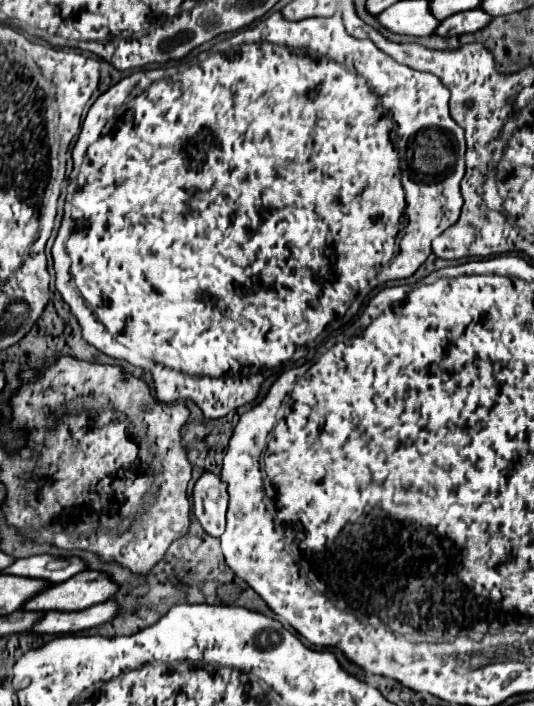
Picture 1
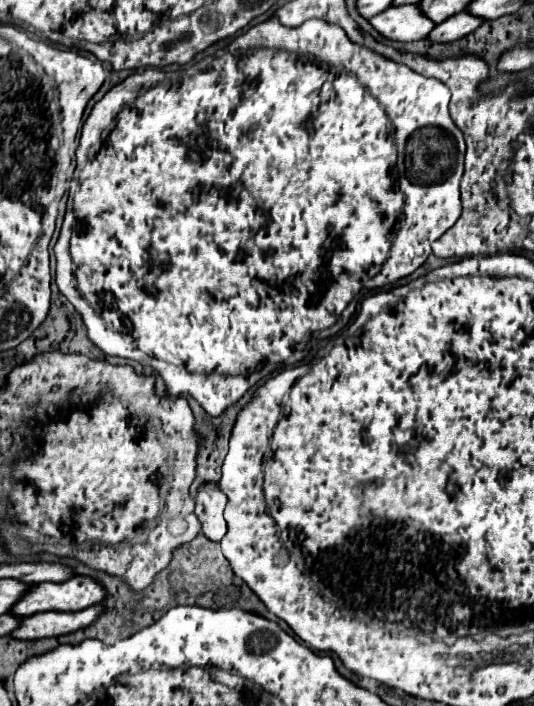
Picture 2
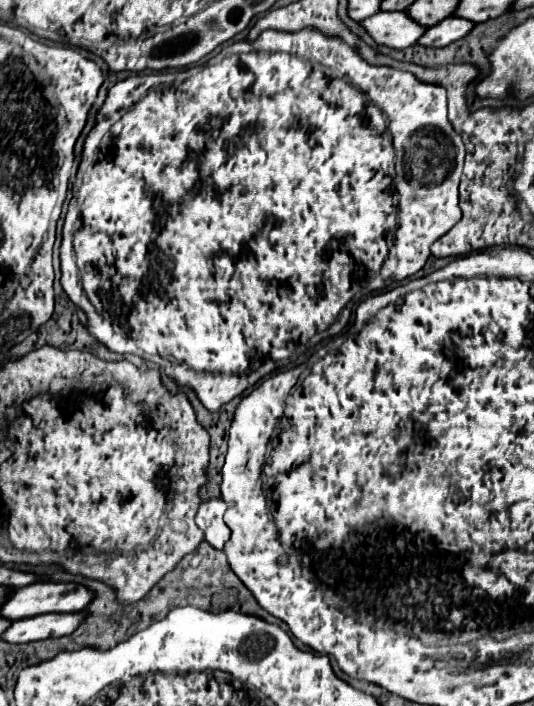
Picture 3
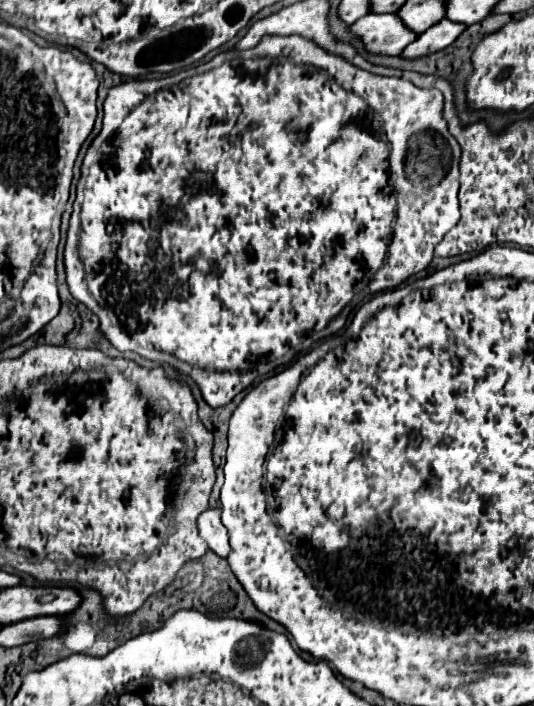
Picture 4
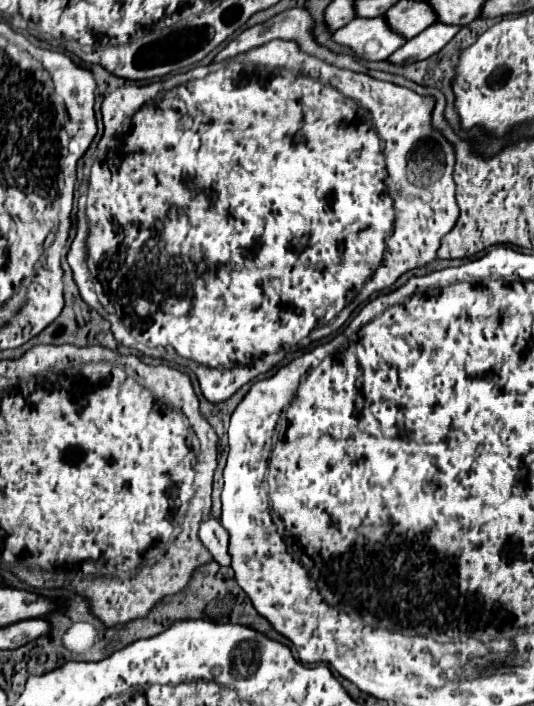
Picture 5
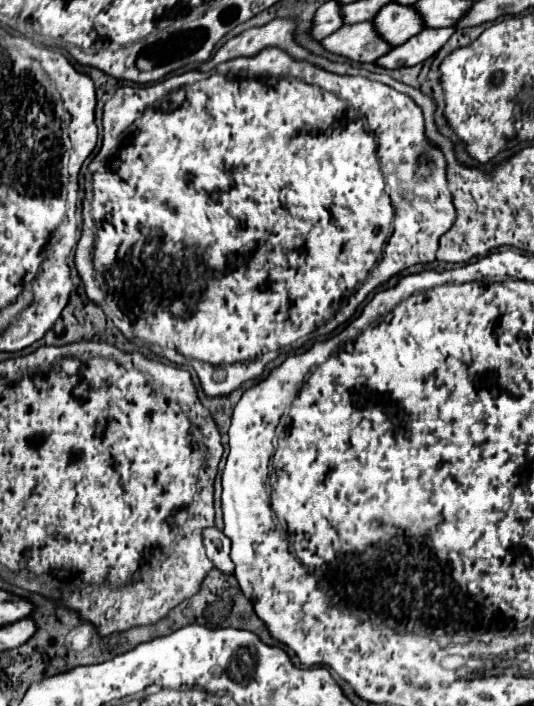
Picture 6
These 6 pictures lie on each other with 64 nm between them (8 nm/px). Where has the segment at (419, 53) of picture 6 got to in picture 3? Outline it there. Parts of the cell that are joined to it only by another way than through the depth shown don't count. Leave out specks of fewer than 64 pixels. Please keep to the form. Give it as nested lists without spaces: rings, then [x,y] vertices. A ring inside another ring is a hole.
[[[448,16],[448,20],[442,20],[440,24],[428,28],[426,34],[418,42],[422,46],[442,48],[442,46],[448,46],[448,44],[460,40],[462,36],[466,36],[470,32],[470,28],[474,28],[474,24],[470,20],[460,20],[458,16]]]

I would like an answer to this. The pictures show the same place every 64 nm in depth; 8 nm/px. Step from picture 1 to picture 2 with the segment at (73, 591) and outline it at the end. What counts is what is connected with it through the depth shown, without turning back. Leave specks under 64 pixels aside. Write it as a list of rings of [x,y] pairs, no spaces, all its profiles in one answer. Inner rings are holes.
[[[72,576],[70,580],[60,584],[54,582],[36,584],[32,592],[24,594],[24,598],[18,600],[12,612],[24,618],[48,610],[76,612],[100,604],[100,600],[104,600],[102,584],[98,584],[90,576]]]

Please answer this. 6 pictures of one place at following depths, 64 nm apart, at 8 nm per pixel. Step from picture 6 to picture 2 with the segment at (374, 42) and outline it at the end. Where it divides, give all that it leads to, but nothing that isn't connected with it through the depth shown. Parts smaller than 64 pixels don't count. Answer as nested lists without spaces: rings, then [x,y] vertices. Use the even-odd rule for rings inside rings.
[[[418,4],[390,6],[388,10],[370,18],[370,24],[386,38],[400,40],[400,42],[422,40],[434,28],[432,20],[428,20],[428,16],[420,12]]]

